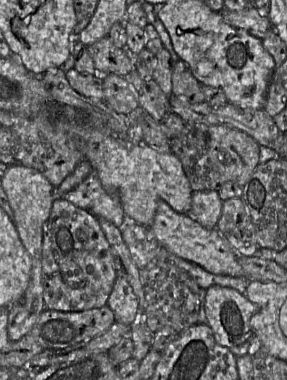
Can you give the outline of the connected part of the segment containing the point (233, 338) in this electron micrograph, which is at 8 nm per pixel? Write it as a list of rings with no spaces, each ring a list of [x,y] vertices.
[[[213,285],[205,290],[204,323],[211,328],[216,343],[229,349],[236,357],[247,354],[253,357],[261,350],[250,324],[257,309],[255,304],[235,289]]]

